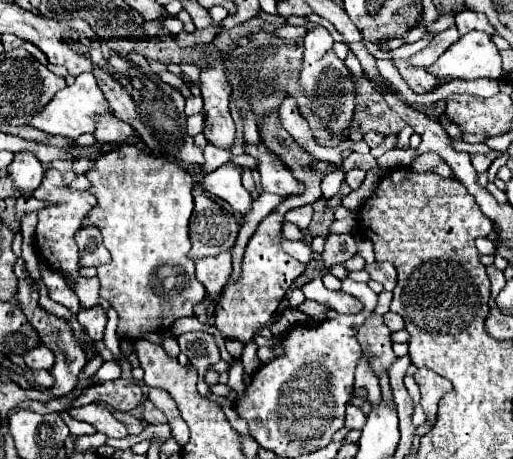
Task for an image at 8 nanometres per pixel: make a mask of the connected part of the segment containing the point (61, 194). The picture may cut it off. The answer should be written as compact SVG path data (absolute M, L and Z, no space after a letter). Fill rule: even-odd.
M54 168L44 172L44 182L34 192L34 196L40 200L54 202L54 206L48 206L48 208L40 210L40 214L38 214L38 226L36 226L36 250L38 252L36 254L42 256L42 260L48 266L60 270L62 274L68 274L68 278L74 282L74 284L70 284L70 288L78 294L80 304L84 308L92 308L94 304L98 304L98 278L86 280L78 274L78 248L74 242L74 234L76 234L76 230L80 230L80 224L86 218L86 214L96 206L96 198L84 190L70 190L64 184L62 174Z

